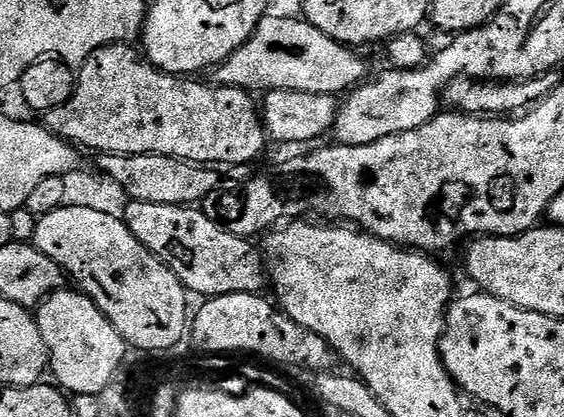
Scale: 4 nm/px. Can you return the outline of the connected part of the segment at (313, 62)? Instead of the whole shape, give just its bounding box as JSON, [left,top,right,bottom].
[213,16,368,95]

